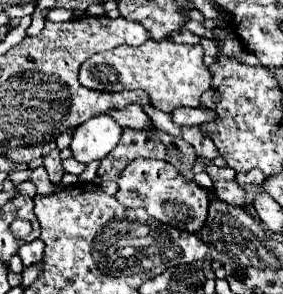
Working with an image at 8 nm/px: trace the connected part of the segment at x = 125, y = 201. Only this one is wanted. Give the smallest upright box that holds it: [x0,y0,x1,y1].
[115,159,213,233]

